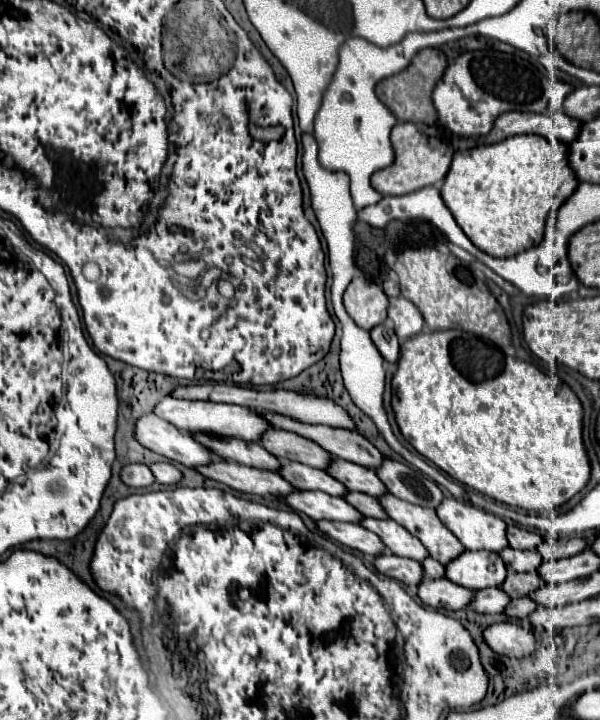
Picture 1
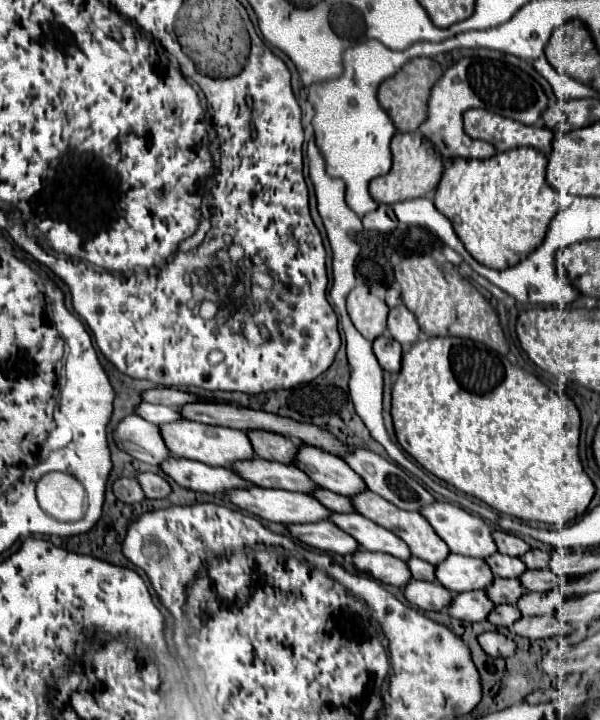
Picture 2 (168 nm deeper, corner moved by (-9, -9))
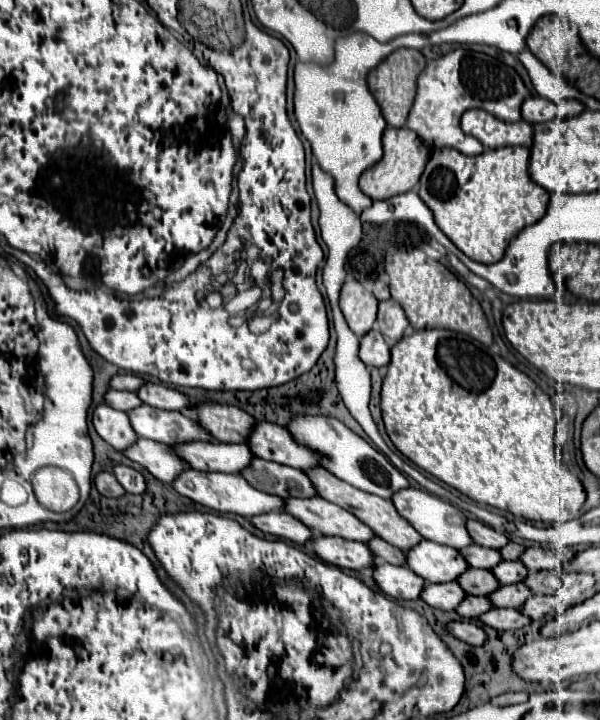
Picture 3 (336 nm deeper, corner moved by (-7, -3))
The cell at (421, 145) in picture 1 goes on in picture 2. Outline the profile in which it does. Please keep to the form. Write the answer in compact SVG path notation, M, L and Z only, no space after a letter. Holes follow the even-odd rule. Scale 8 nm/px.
M397 132L391 138L391 156L393 156L391 170L385 176L373 178L369 182L369 194L375 202L395 204L411 198L421 198L437 188L437 180L441 178L443 172L443 160L431 146L427 146L427 140L419 132L411 132L411 134Z

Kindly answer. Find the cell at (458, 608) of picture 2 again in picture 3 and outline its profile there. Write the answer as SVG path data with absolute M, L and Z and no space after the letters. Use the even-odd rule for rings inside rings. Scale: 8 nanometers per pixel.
M447 582L447 584L427 584L421 592L421 600L425 600L429 606L445 612L453 612L459 602L467 598L467 592L457 584L457 582Z

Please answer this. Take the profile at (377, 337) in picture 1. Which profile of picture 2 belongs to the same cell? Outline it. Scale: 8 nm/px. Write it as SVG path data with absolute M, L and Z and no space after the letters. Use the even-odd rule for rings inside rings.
M383 332L373 342L373 352L385 372L399 372L401 368L401 344L397 344L389 332Z

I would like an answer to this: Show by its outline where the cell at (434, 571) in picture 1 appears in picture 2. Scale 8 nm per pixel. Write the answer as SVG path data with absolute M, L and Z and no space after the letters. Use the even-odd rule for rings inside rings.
M411 556L411 558L407 560L407 566L409 566L409 570L411 570L411 578L413 578L413 580L433 582L433 564Z

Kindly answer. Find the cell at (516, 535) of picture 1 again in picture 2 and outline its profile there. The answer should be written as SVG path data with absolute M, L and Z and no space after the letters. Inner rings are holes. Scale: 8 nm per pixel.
M493 530L493 542L497 546L497 552L507 554L507 556L523 556L529 550L529 544L525 544L521 538L515 534L503 532L503 530Z

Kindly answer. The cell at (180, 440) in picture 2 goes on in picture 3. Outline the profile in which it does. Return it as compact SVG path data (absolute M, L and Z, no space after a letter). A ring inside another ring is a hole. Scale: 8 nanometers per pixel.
M139 406L129 412L131 426L141 438L179 446L187 442L211 442L211 432L199 424L199 420L181 412L157 410L153 406Z

